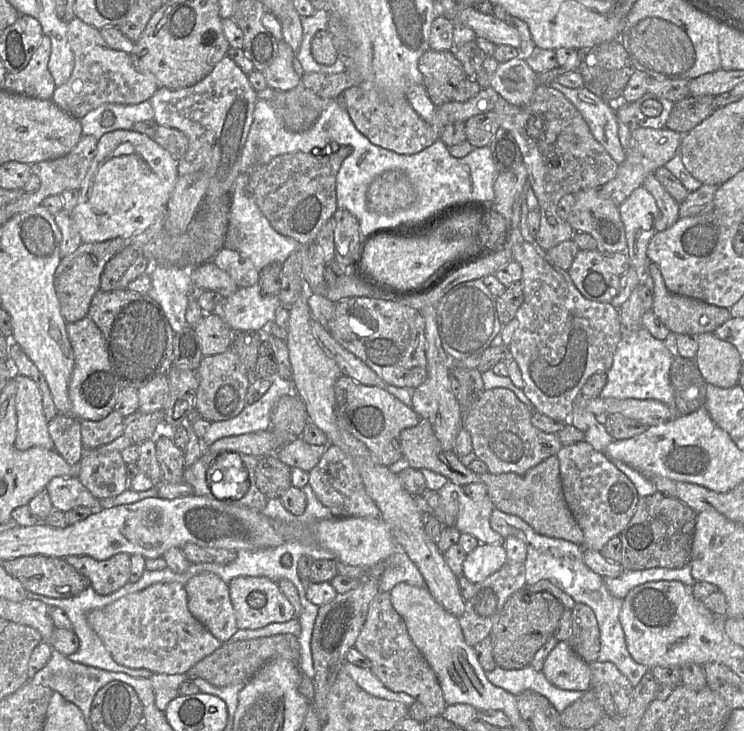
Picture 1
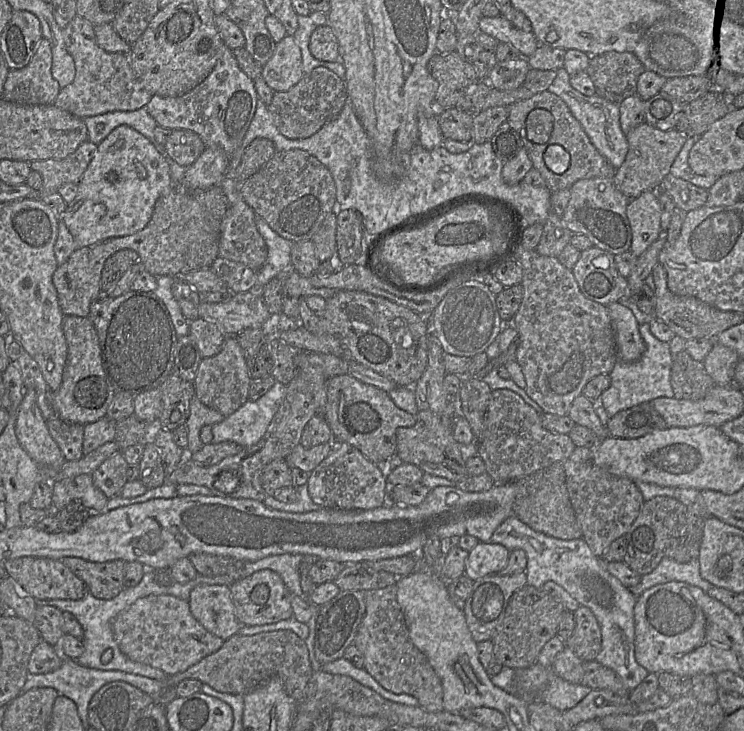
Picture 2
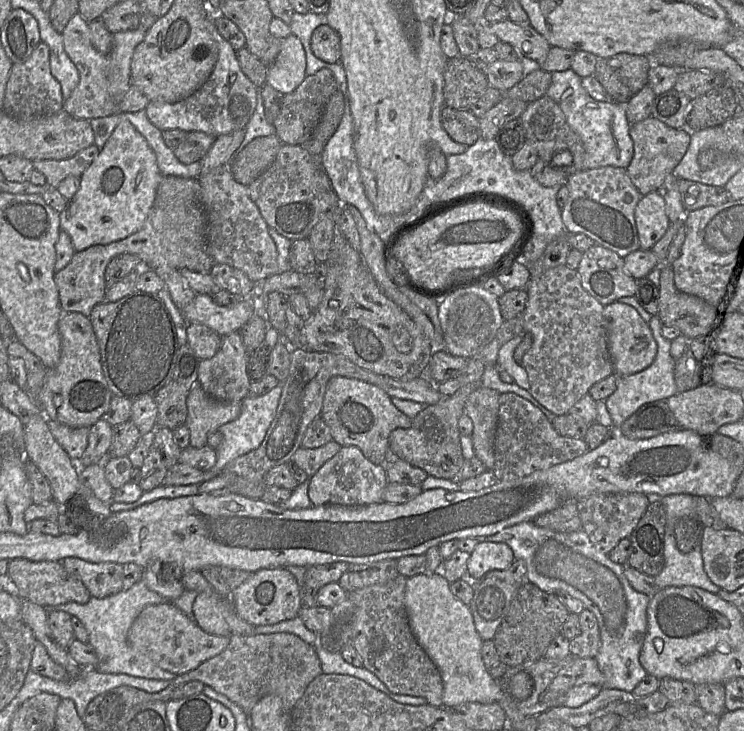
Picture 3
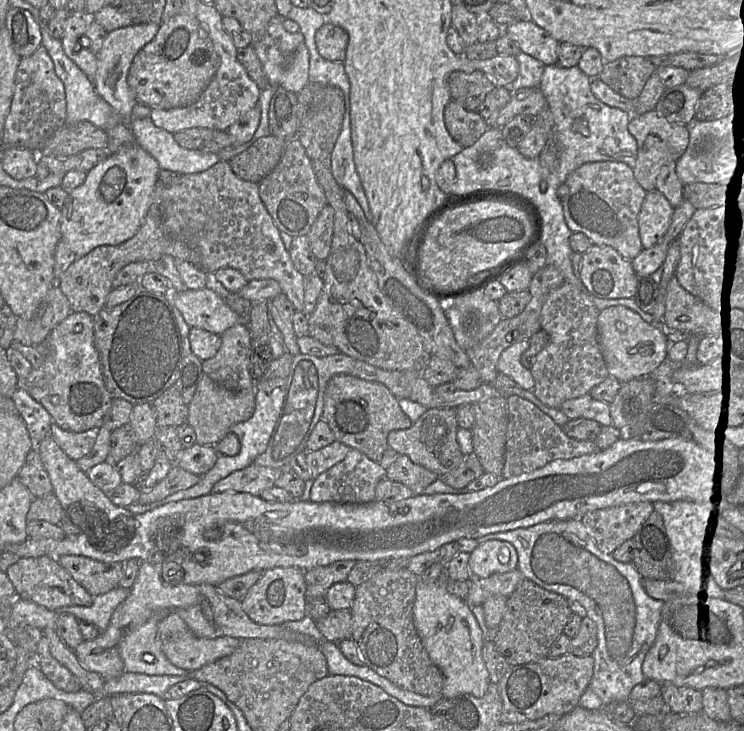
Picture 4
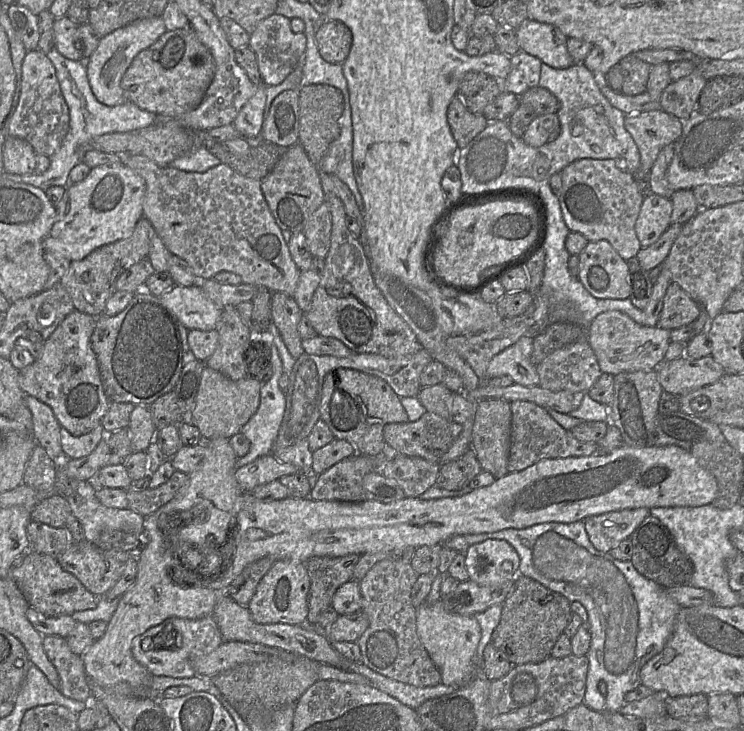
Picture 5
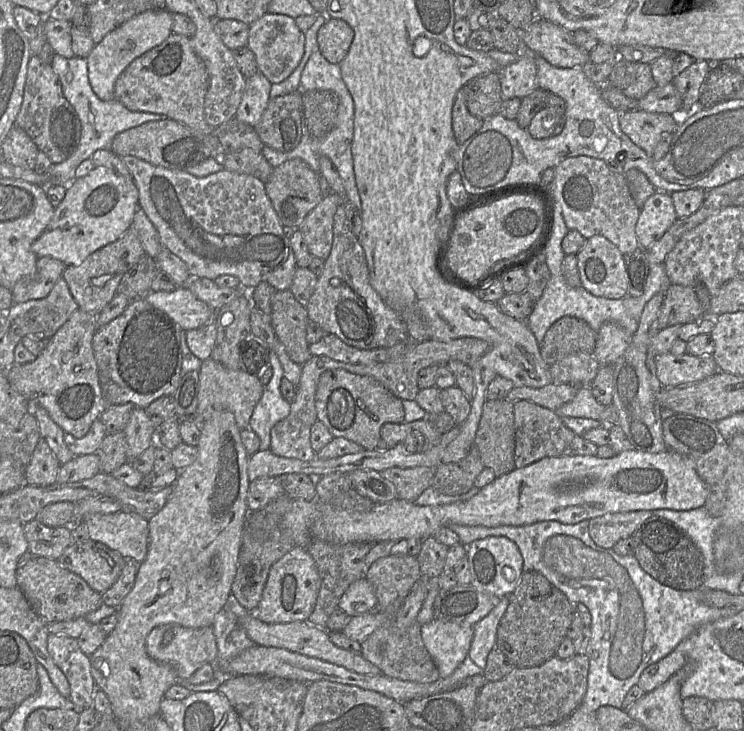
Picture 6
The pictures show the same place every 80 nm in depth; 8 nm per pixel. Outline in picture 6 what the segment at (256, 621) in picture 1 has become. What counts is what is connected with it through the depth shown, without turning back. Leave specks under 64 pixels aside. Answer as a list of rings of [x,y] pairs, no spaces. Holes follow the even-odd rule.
[[[294,547],[270,568],[261,600],[252,614],[268,624],[307,621],[321,585],[316,564],[306,547]]]

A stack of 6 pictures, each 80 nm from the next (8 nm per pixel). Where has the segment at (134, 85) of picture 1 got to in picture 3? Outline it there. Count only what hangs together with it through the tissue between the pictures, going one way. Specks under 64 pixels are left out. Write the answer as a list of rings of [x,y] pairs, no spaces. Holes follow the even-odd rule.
[[[76,13],[62,32],[64,50],[76,66],[79,83],[69,98],[64,100],[63,110],[70,115],[85,120],[102,118],[120,112],[138,112],[146,110],[149,99],[141,91],[131,85],[121,101],[114,101],[108,92],[108,55],[97,51],[90,40],[89,22]]]

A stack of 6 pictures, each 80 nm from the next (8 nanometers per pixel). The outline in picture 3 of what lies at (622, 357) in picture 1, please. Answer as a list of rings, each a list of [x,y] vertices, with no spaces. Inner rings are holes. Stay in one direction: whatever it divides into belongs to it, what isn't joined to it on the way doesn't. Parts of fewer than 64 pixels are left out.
[[[652,316],[647,322],[657,342],[657,354],[653,363],[646,369],[627,376],[617,376],[615,391],[605,399],[605,405],[612,420],[612,428],[617,430],[622,423],[641,406],[665,399],[678,393],[674,380],[675,359],[670,354],[671,341],[662,336],[662,323],[658,316]]]

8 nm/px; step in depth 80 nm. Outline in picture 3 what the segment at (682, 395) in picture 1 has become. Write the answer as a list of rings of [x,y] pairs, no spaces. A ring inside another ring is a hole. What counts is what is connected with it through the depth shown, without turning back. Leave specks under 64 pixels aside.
[[[689,348],[685,350],[682,356],[675,360],[674,380],[678,392],[692,390],[703,383],[710,383],[706,381],[706,364],[696,360]]]

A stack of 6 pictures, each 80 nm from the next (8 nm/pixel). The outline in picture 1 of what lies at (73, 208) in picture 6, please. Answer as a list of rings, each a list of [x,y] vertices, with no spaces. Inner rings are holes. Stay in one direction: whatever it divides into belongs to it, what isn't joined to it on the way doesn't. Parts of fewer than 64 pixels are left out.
[[[119,129],[98,140],[97,153],[79,189],[78,203],[70,213],[83,243],[127,238],[146,230],[165,211],[178,179],[178,161],[152,138]]]

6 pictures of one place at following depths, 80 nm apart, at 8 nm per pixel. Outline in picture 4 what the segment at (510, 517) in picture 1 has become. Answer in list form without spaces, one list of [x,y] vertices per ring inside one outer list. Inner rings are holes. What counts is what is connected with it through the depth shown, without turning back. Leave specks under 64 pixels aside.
[[[580,519],[547,521],[526,528],[488,534],[475,540],[478,545],[490,540],[509,542],[516,549],[517,568],[525,579],[568,600],[575,600],[585,608],[587,616],[597,626],[598,638],[598,644],[591,655],[594,659],[594,672],[589,688],[600,697],[604,707],[628,702],[632,688],[645,680],[642,663],[655,642],[664,605],[664,601],[653,599],[647,594],[642,584],[643,576],[634,565],[631,562],[619,562],[611,554],[600,551]]]

